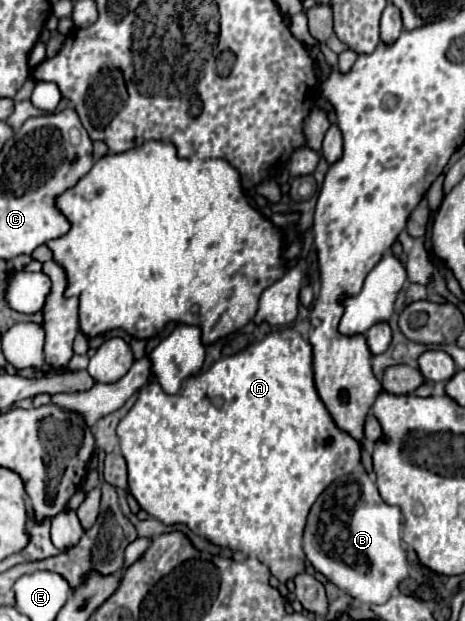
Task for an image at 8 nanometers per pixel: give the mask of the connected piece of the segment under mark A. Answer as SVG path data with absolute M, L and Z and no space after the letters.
M291 328L275 330L269 336L265 336L261 342L255 342L249 348L245 348L243 352L217 360L207 372L191 376L183 384L183 388L177 394L173 394L173 396L165 394L157 382L151 382L151 384L143 386L141 392L139 392L137 402L133 404L133 408L127 412L127 416L117 426L121 454L127 460L129 490L131 490L133 498L139 502L139 506L147 514L151 514L153 518L161 520L167 526L185 524L197 536L201 536L201 538L205 538L205 540L209 540L209 542L213 542L217 546L239 550L239 552L245 552L247 556L259 558L281 584L285 584L285 580L293 580L297 574L307 570L307 560L305 560L305 552L303 552L301 540L303 540L305 520L307 520L307 514L309 514L311 506L315 504L319 494L337 476L349 474L361 462L361 444L353 436L349 436L347 432L341 432L341 428L337 428L337 424L333 422L331 414L327 412L325 404L321 402L321 398L319 398L319 394L315 390L311 356L313 356L311 344L305 342L299 332L295 332Z

